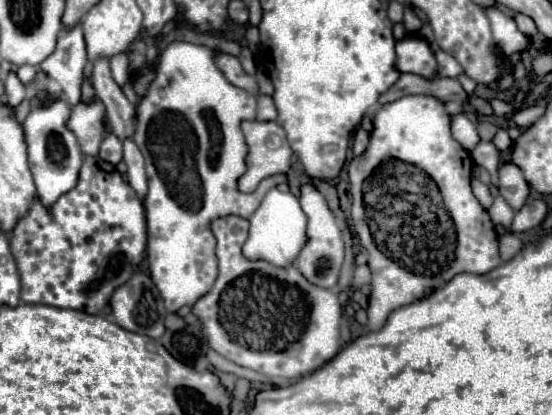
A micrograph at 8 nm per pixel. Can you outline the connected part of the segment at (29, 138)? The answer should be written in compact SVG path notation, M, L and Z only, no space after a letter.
M52 101L50 105L40 105L32 109L24 121L24 139L28 145L28 163L36 183L38 201L50 209L60 195L68 193L78 183L78 173L82 167L82 153L74 139L74 133L68 131L66 119L70 117L70 107L66 101Z

